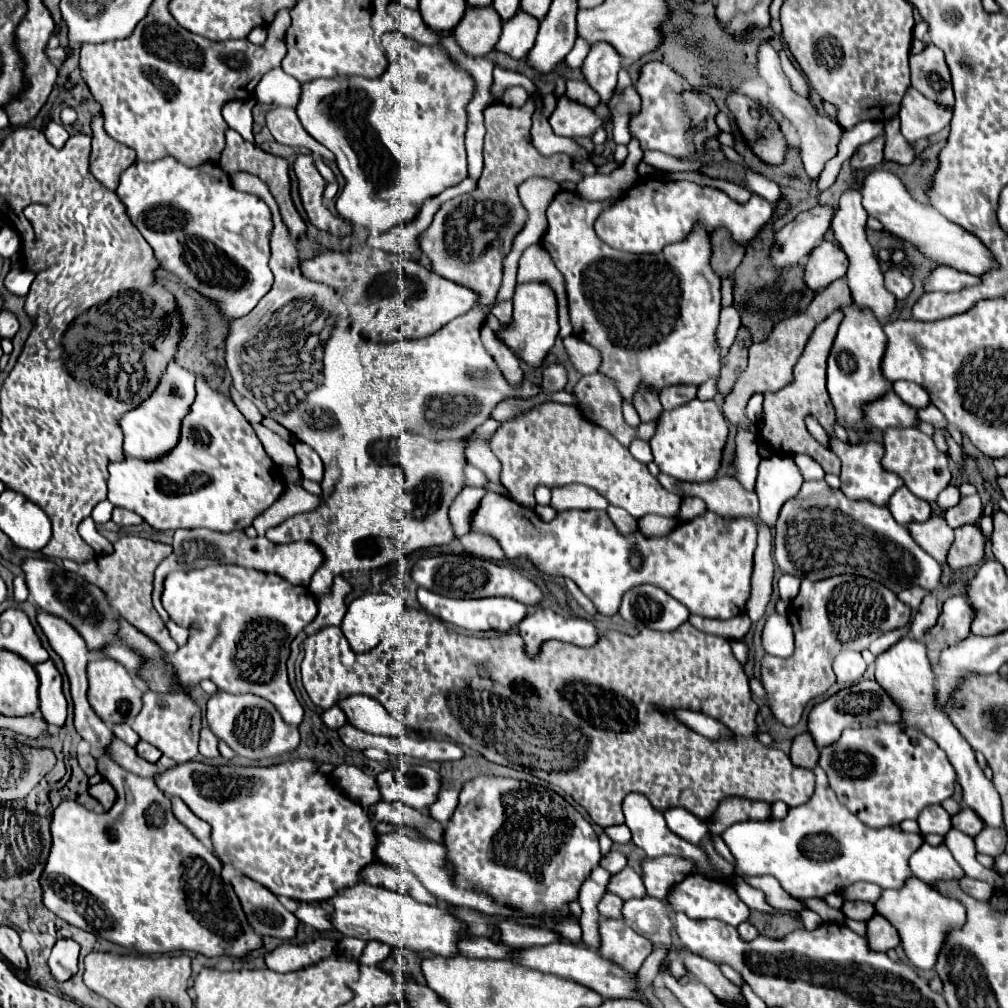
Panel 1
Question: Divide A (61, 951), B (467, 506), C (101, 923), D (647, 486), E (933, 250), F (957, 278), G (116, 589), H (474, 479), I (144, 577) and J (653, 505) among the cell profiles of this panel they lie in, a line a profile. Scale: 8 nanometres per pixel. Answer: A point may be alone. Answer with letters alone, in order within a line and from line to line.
A
B
C
D J
E
F
G I
H

